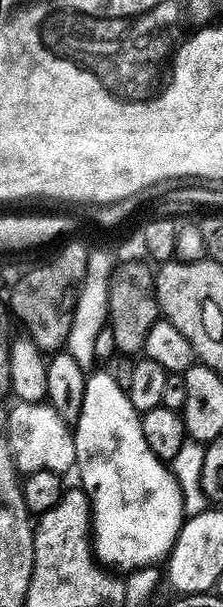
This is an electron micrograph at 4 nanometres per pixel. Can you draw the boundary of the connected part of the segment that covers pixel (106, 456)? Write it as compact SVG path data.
M94 370L86 376L83 407L73 425L75 467L80 486L93 510L91 538L98 562L121 571L148 568L150 564L168 556L185 520L182 491L172 470L151 453L144 440L140 412L130 401L128 390L107 371Z

